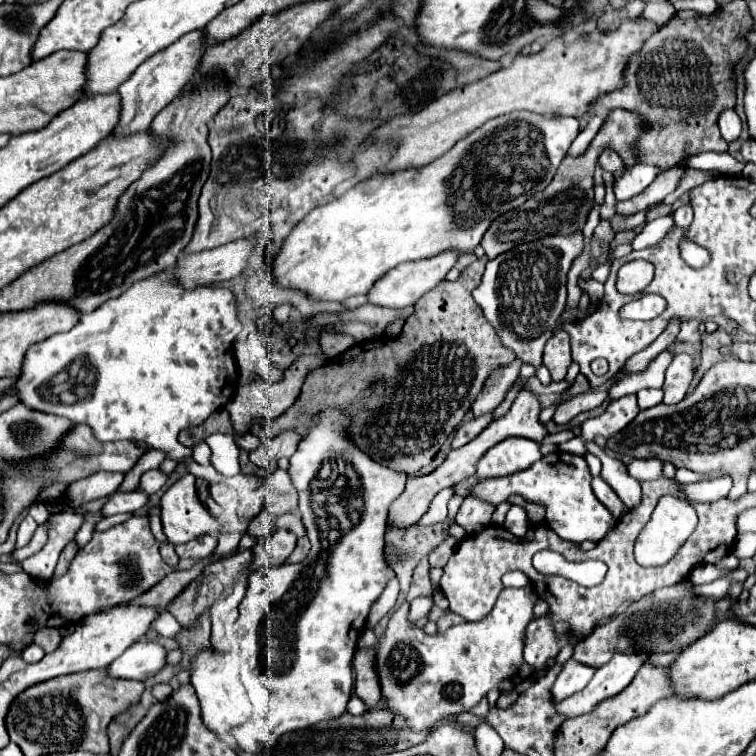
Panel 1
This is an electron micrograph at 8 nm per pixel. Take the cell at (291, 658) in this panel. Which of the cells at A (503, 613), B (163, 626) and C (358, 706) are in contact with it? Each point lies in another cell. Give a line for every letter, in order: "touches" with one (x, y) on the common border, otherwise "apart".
A: touches (358, 638)
B: apart
C: touches (348, 701)

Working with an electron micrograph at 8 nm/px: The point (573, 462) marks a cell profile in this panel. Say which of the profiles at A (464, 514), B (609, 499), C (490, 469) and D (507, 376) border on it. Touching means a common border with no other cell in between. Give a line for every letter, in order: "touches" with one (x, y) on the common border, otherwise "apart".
A: touches (483, 500)
B: touches (600, 501)
C: touches (513, 472)
D: apart

